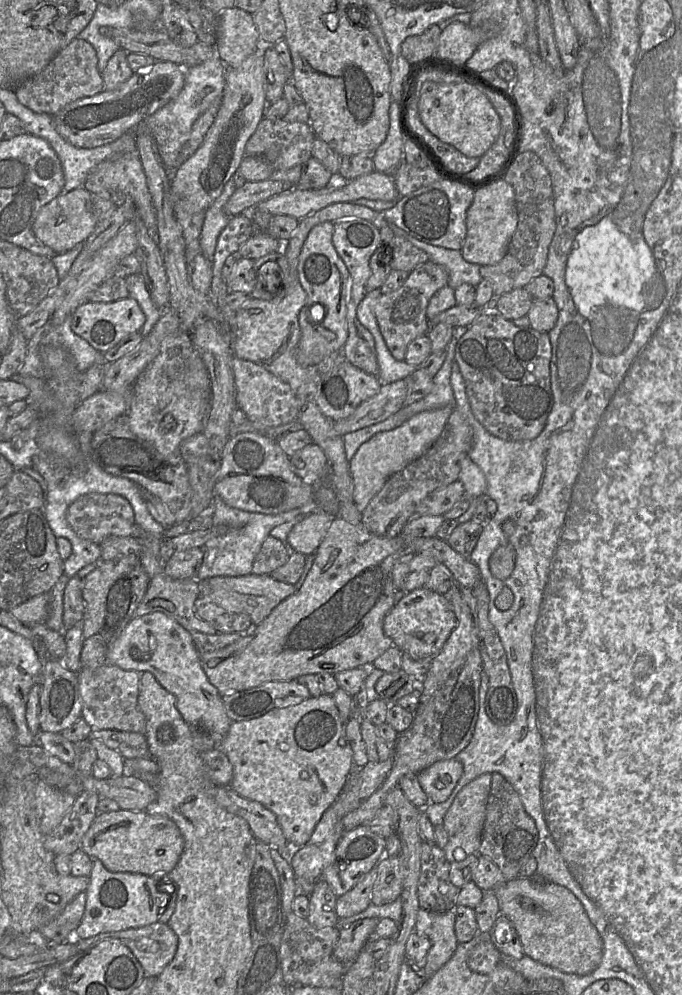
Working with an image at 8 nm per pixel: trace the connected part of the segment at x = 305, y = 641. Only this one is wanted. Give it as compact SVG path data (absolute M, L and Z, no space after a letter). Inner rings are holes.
M414 515L399 536L388 538L372 534L362 524L354 525L334 516L314 553L303 585L280 602L260 624L243 633L240 640L222 649L199 654L209 682L224 696L269 681L297 680L299 676L317 673L335 675L353 668L372 666L377 657L393 646L393 641L383 631L383 621L395 604L393 565L401 555L410 552L403 548L402 533L404 536L435 537L443 522L443 515Z

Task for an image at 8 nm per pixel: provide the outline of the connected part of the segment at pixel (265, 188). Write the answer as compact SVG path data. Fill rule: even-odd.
M276 179L257 182L245 182L229 199L225 212L229 217L247 214L250 209L262 201L279 195L294 186L287 186Z

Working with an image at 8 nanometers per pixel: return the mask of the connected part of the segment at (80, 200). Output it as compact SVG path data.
M79 187L68 193L61 193L43 206L32 225L35 238L57 254L70 251L83 243L97 224L87 209L90 197L90 192L83 187Z

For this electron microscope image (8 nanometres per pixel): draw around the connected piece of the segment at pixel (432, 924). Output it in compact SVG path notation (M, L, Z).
M454 910L439 913L418 911L414 931L426 936L431 943L423 967L425 977L437 973L454 954L458 945L454 928Z

